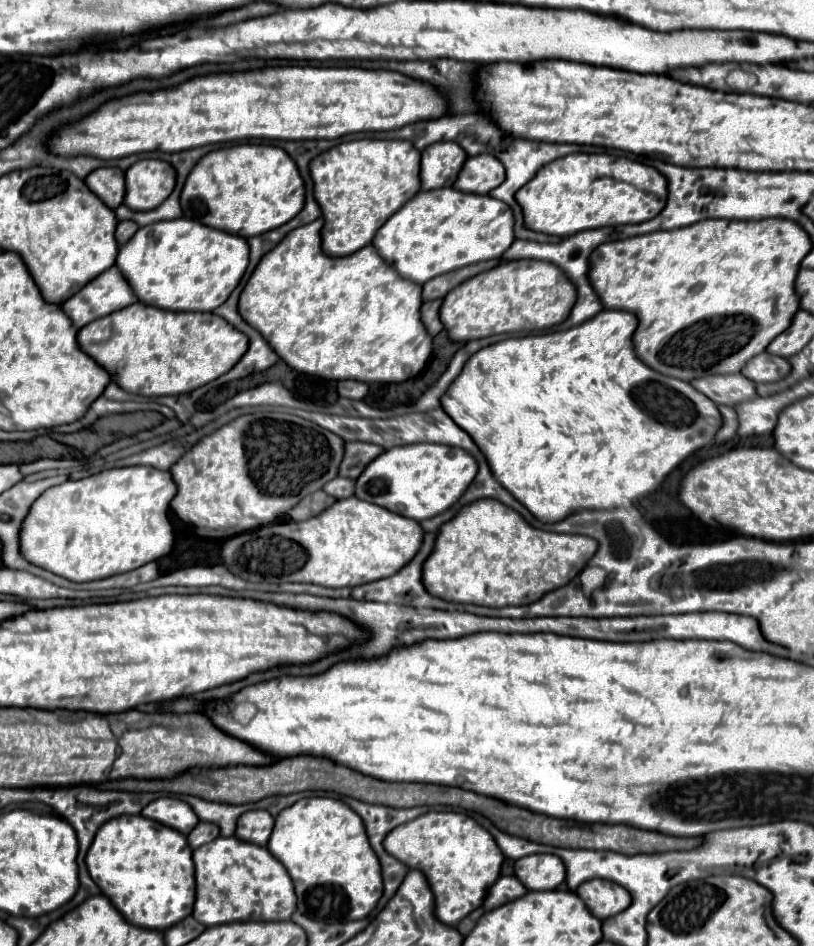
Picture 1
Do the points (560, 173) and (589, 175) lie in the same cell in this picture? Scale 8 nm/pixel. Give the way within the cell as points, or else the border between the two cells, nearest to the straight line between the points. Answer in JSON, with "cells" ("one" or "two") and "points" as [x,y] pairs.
{"cells":"one","points":[[561,174]]}

